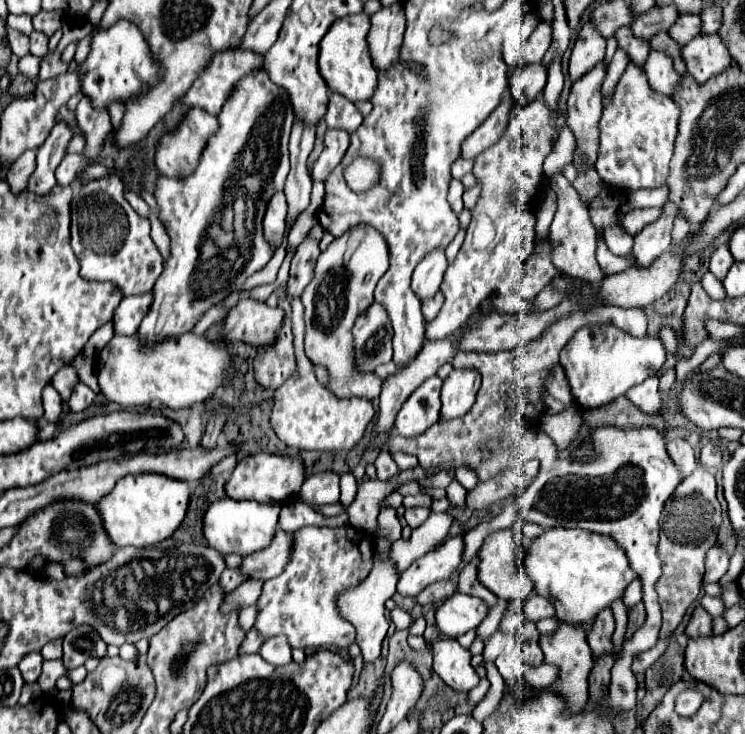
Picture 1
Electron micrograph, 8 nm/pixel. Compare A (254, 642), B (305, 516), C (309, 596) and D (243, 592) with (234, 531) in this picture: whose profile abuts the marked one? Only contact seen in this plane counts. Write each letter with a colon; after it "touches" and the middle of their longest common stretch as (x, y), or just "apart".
A: apart
B: touches (279, 515)
C: apart
D: apart

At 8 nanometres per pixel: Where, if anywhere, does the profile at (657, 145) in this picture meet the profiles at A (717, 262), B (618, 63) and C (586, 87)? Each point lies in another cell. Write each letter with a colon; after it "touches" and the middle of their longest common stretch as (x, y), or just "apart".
A: apart
B: touches (617, 82)
C: touches (598, 130)

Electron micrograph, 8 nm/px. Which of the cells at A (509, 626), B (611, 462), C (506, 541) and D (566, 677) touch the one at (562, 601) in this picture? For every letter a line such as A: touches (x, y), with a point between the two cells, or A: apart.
A: apart
B: touches (602, 534)
C: touches (523, 568)
D: touches (572, 623)

